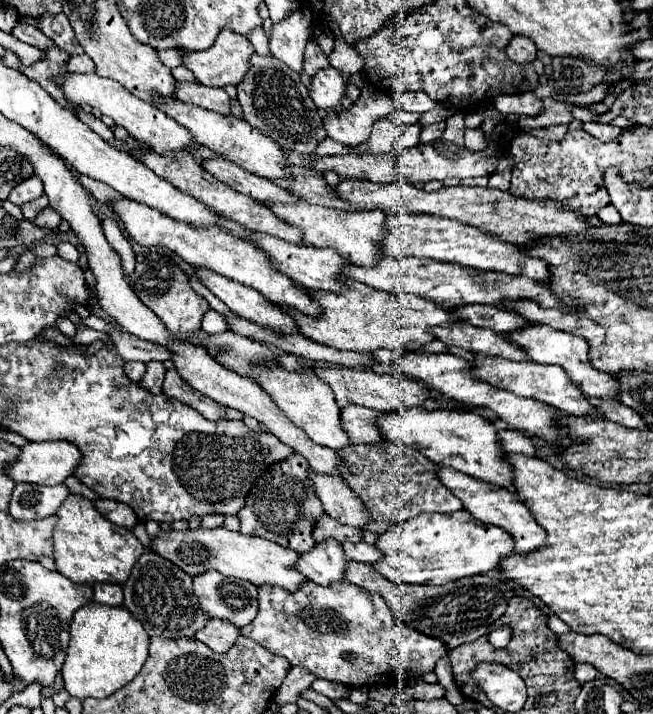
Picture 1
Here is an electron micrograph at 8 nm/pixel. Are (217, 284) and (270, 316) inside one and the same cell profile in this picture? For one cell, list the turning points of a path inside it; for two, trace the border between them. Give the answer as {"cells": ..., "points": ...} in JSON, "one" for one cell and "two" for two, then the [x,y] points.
{"cells":"one","points":[[243,292],[258,308]]}

